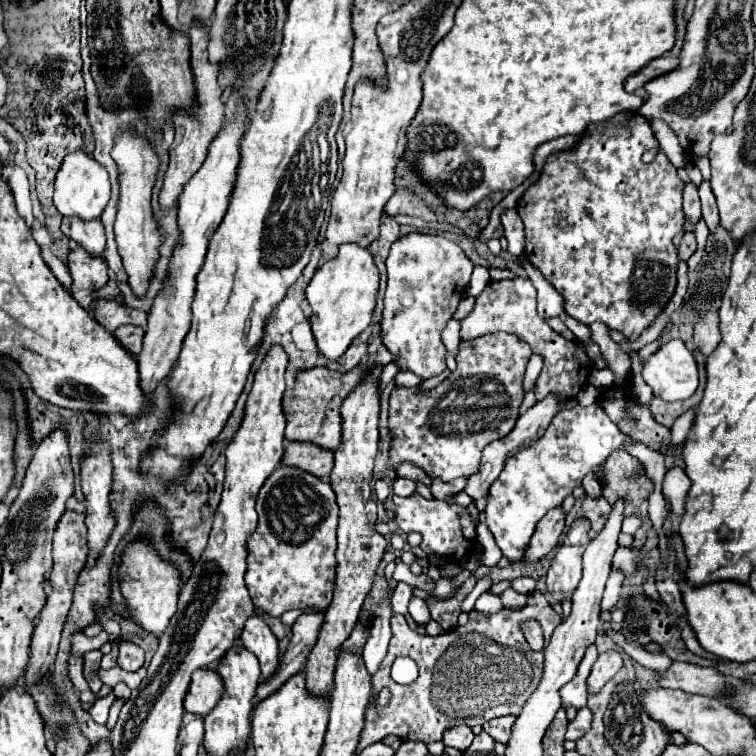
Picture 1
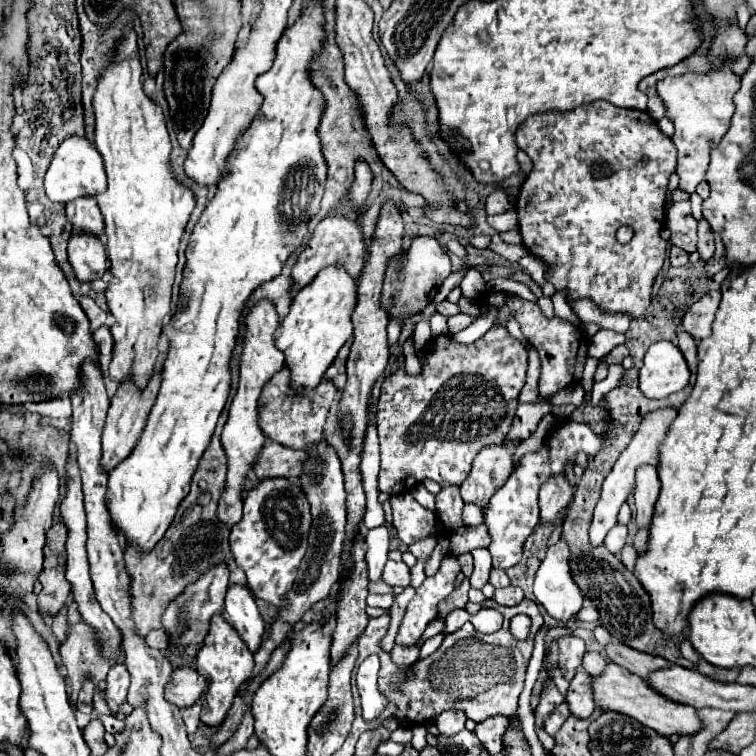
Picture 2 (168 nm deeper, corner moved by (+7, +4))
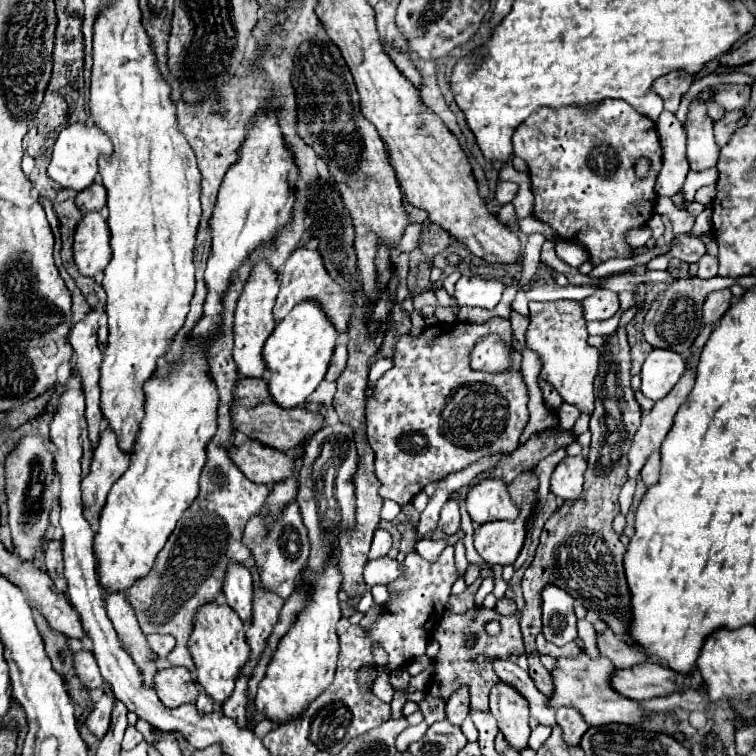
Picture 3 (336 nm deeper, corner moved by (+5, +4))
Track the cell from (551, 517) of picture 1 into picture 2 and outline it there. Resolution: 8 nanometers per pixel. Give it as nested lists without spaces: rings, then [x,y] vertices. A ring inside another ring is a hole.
[[[554,476],[540,488],[540,522],[552,522],[572,500],[574,490],[566,476]]]

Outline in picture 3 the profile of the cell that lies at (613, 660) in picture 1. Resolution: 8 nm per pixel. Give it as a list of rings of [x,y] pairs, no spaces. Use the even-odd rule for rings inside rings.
[[[558,708],[558,712],[556,712],[556,724],[562,728],[562,738],[570,746],[578,746],[580,738],[588,730],[588,724],[580,716],[580,712],[574,710],[574,708]]]

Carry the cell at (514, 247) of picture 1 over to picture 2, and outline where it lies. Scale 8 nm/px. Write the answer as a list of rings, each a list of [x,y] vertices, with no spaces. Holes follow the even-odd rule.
[[[496,188],[486,200],[486,212],[510,212],[510,210],[514,210],[514,206],[510,204],[508,194],[504,190]]]

